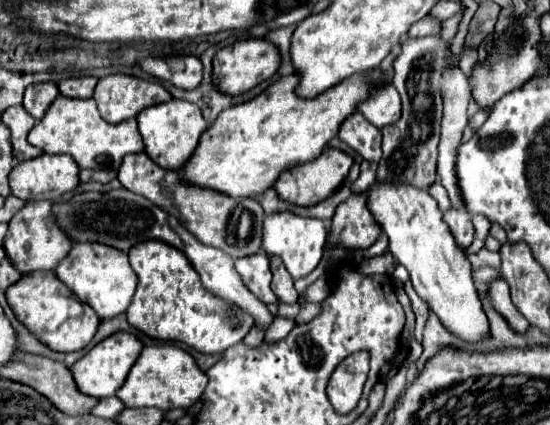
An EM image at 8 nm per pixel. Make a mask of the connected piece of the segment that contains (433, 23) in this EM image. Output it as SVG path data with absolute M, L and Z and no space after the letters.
M422 18L420 22L416 22L410 30L408 30L408 36L410 38L420 38L420 36L430 36L430 34L438 34L440 32L440 20L436 18Z

